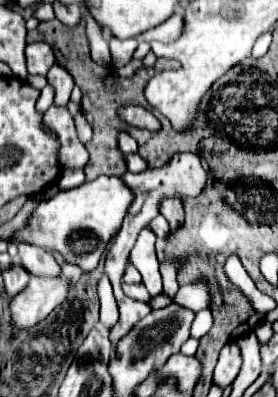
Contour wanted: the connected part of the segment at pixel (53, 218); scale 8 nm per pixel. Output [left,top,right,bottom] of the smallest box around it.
[17,175,133,271]

